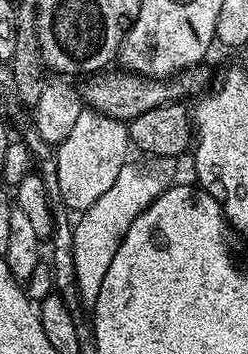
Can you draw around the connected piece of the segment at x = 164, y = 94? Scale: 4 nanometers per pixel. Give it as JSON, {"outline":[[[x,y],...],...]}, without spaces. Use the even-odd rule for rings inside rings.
{"outline":[[[119,70],[120,72],[105,71],[93,75],[82,84],[82,100],[89,109],[108,115],[112,119],[127,122],[138,118],[138,114],[146,114],[146,110],[154,110],[163,104],[179,101],[180,96],[188,96],[191,92],[200,94],[205,91],[208,76],[204,70],[189,70],[181,72],[175,78],[153,80],[150,76],[137,76],[135,72]]]}

